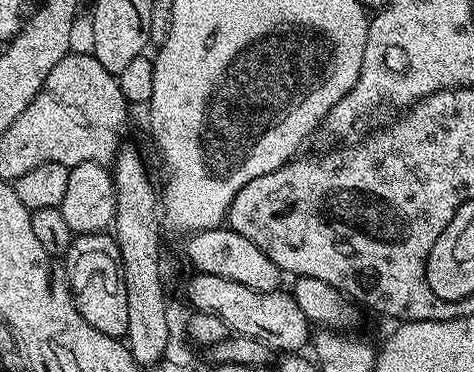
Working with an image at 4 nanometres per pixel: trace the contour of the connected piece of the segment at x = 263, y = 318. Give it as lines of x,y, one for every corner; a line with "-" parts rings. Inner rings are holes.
195,272
187,280
187,300
197,312
217,314
234,334
252,336
272,350
283,354
295,354
308,347
313,336
313,325
301,314
290,291
258,292
241,286
241,282
229,282
229,278
217,278
217,274

